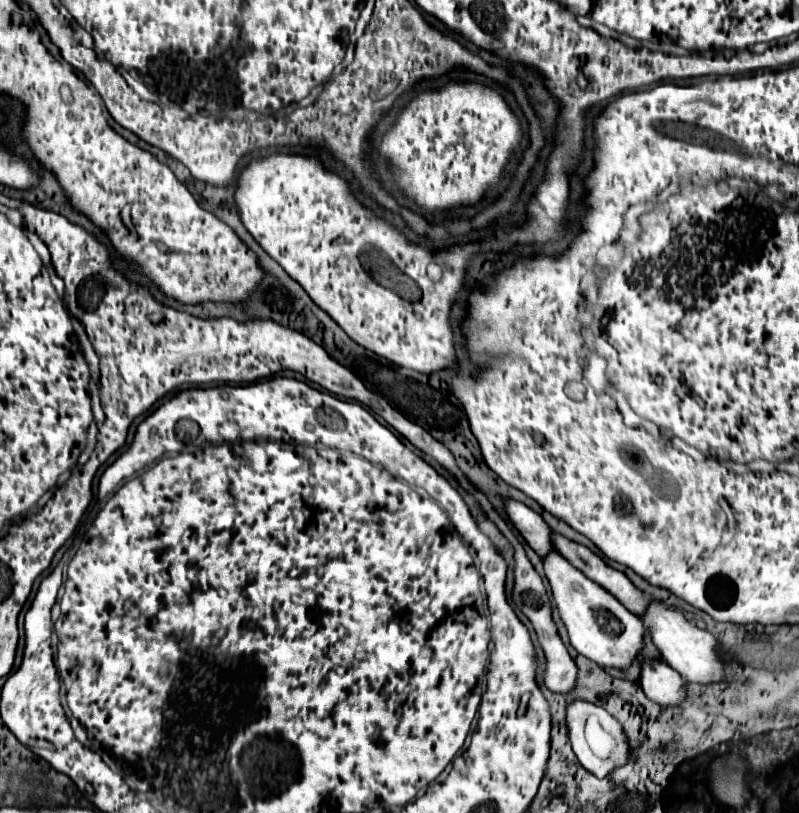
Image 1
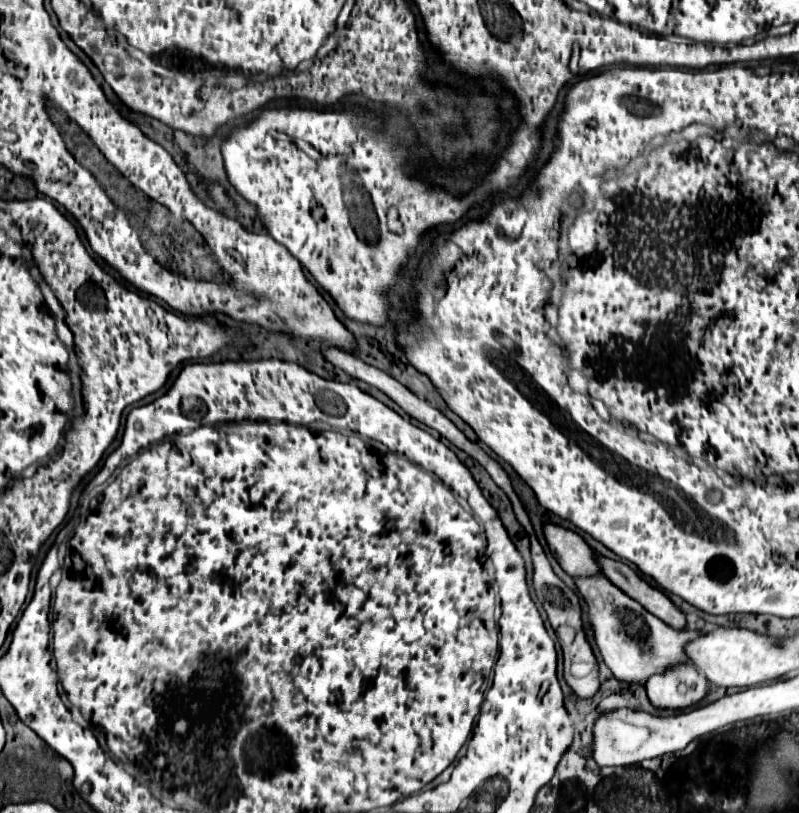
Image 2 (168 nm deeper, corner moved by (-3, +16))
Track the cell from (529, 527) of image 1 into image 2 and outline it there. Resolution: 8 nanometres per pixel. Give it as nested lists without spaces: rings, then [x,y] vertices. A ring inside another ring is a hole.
[[[553,522],[543,524],[543,534],[553,558],[569,576],[599,572],[595,552],[587,546],[587,542],[579,534]]]

